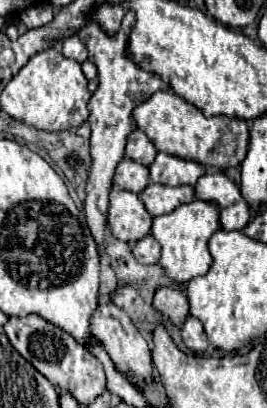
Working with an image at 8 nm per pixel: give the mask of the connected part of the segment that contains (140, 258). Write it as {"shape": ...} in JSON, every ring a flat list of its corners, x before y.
{"shape":[[151,234,141,238,133,246,133,256,135,256,135,260,139,264,157,264,159,262,159,254,161,254,161,246,155,242,155,238,151,238]]}

